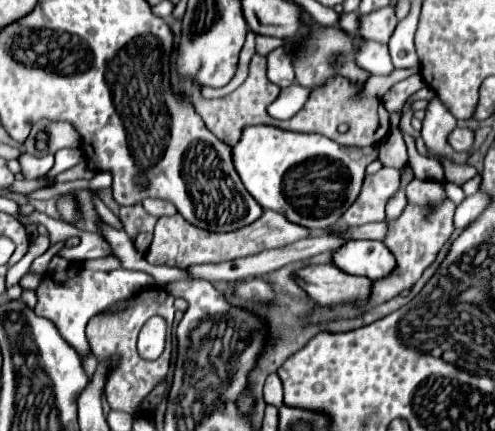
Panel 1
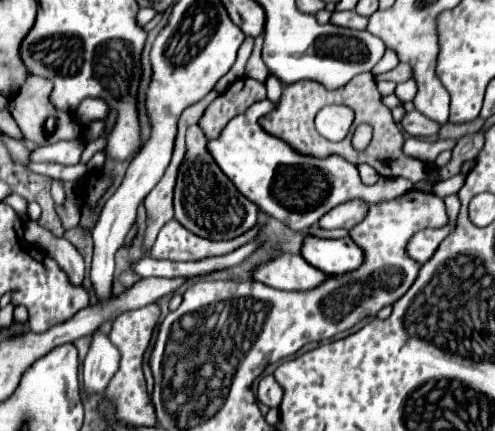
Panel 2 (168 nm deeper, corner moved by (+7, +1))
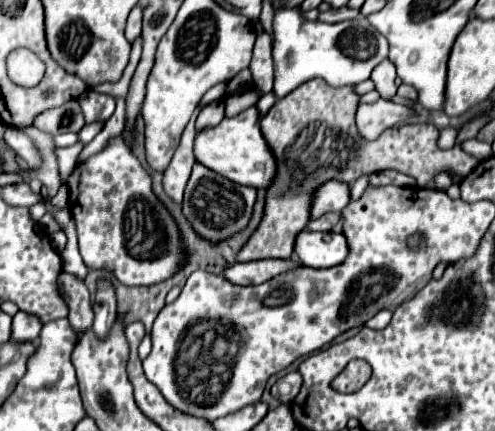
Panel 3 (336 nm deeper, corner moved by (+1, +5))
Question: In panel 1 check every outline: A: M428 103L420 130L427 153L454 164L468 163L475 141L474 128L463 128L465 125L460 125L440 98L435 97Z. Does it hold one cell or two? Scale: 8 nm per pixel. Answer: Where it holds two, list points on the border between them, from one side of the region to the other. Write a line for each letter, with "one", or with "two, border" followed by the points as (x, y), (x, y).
A: two, border (460, 125), (450, 132), (447, 138), (448, 143), (456, 150), (470, 153)

